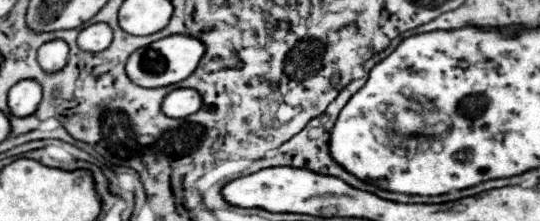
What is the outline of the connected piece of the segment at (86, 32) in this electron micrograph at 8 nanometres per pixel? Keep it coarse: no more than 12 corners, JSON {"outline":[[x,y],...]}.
{"outline":[[107,23],[85,27],[77,45],[97,53],[111,45],[113,33]]}

